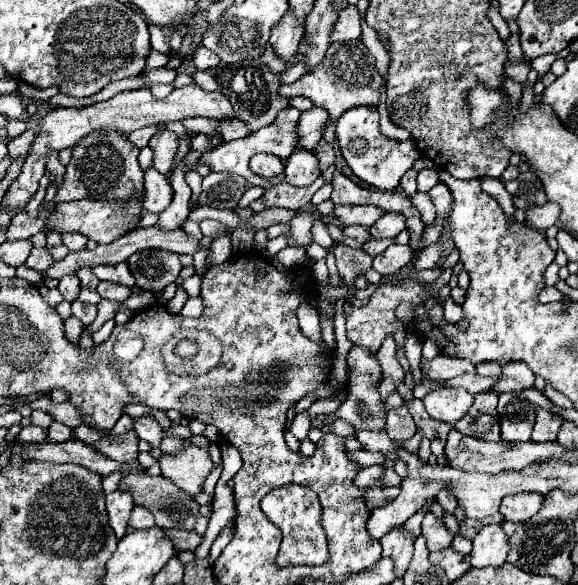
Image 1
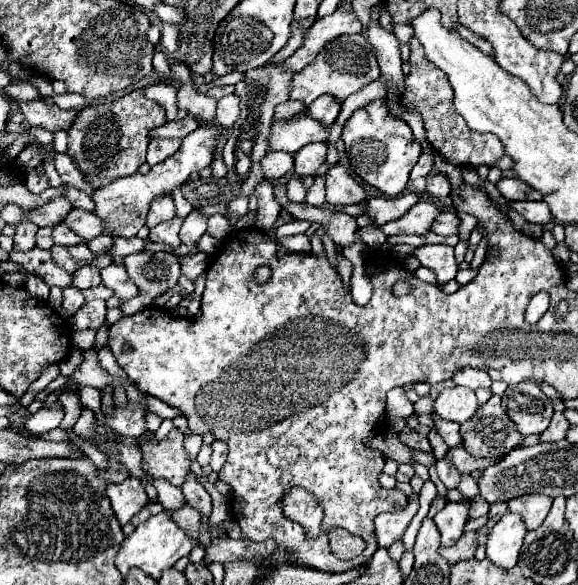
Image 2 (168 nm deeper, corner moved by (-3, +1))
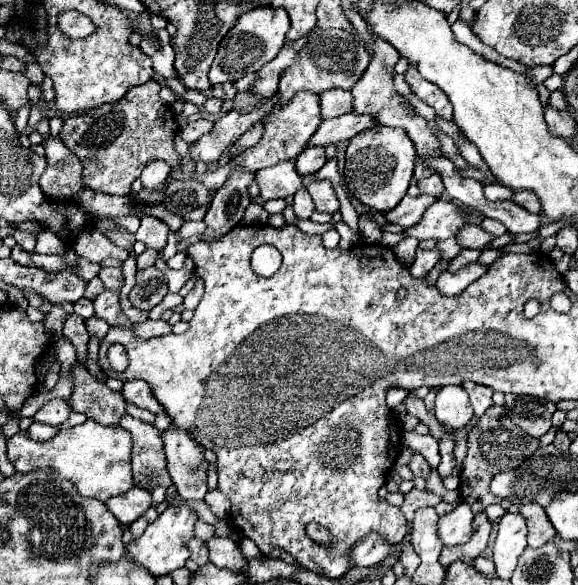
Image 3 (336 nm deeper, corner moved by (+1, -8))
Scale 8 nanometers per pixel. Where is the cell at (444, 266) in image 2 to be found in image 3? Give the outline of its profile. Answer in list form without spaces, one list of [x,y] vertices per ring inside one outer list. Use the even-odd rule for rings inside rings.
[[[406,237],[404,241],[400,241],[396,245],[396,257],[402,261],[402,263],[412,263],[414,257],[416,257],[416,247],[418,247],[418,241],[412,239],[412,237]]]

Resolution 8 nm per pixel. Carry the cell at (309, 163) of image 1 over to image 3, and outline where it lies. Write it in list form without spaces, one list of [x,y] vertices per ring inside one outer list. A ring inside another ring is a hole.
[[[306,147],[298,157],[296,157],[296,169],[300,175],[312,175],[322,169],[326,163],[326,153],[324,147]]]

